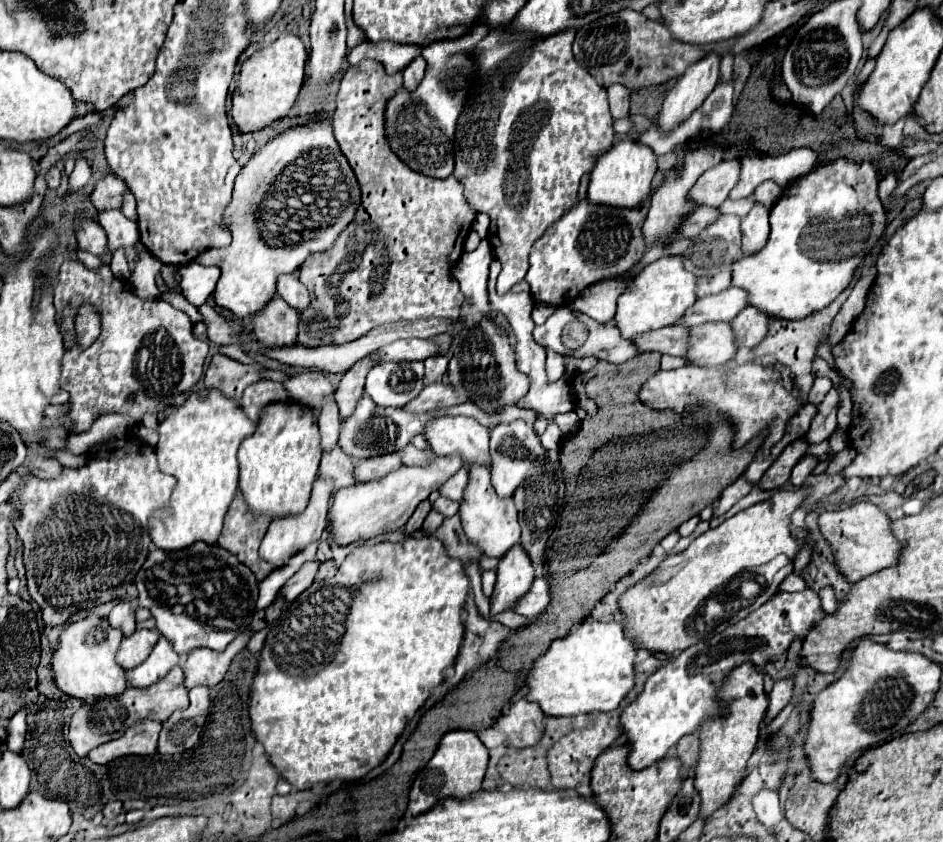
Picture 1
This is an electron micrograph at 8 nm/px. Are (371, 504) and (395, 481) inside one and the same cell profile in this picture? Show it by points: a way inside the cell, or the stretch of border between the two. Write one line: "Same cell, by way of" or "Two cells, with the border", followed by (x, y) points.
Same cell, by way of (379, 493)

